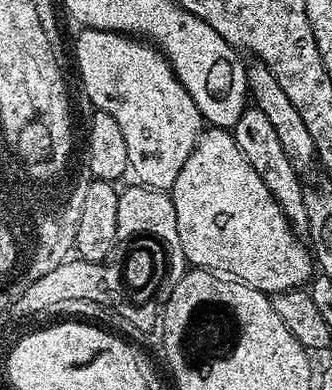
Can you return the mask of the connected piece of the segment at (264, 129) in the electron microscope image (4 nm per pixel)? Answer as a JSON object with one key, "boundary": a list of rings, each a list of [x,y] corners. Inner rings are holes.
{"boundary":[[[254,106],[244,108],[241,118],[237,118],[233,135],[241,154],[245,154],[245,158],[249,158],[249,166],[253,166],[253,170],[257,170],[257,178],[261,178],[261,182],[265,182],[265,186],[269,188],[269,194],[273,194],[273,198],[281,206],[292,229],[306,229],[307,215],[303,201],[305,185],[299,181],[302,180],[301,174],[291,165],[289,158],[285,158],[285,150],[282,149],[277,133],[274,132],[273,125],[269,123],[268,116],[260,108]]]}

